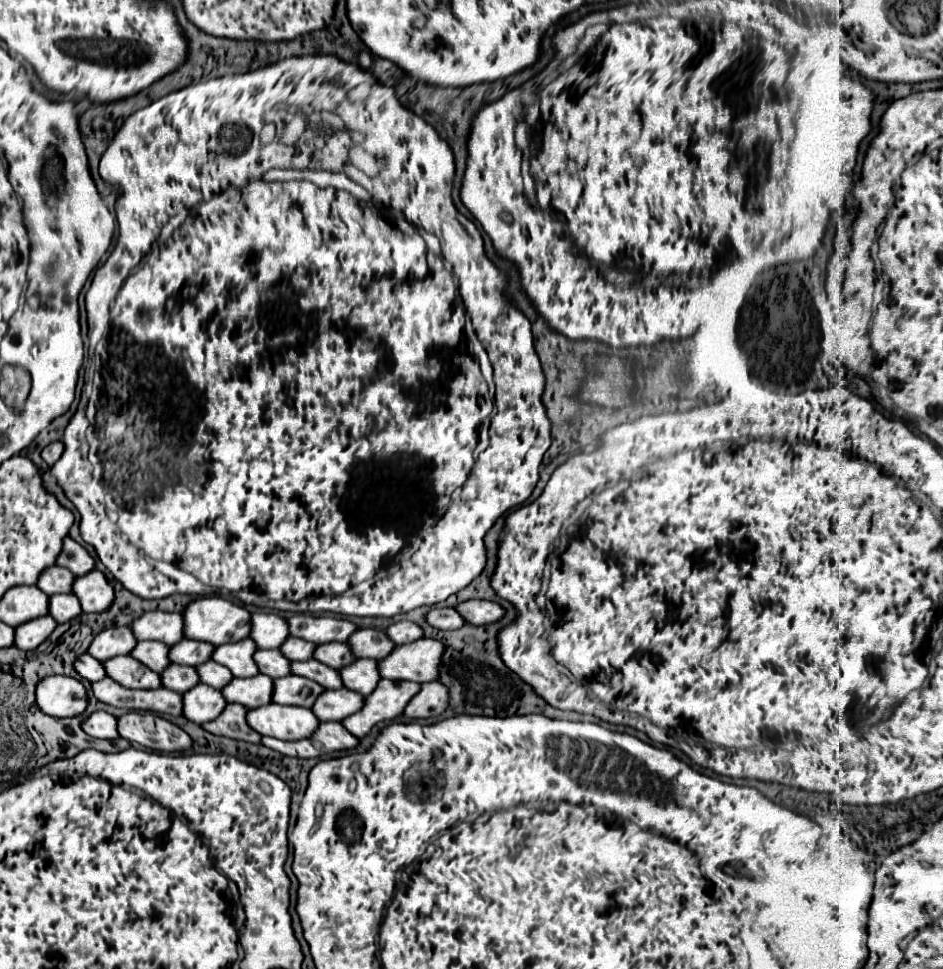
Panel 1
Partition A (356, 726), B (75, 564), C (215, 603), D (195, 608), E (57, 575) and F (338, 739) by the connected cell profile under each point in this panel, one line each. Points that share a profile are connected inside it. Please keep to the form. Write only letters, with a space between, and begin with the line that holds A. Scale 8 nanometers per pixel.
A
B
C D
E
F

